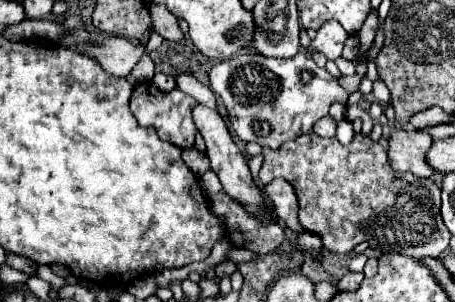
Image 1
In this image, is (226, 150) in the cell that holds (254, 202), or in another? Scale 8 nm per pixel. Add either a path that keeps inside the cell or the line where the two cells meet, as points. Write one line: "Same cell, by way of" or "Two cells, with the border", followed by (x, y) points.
Same cell, by way of (251, 198), (227, 167)

